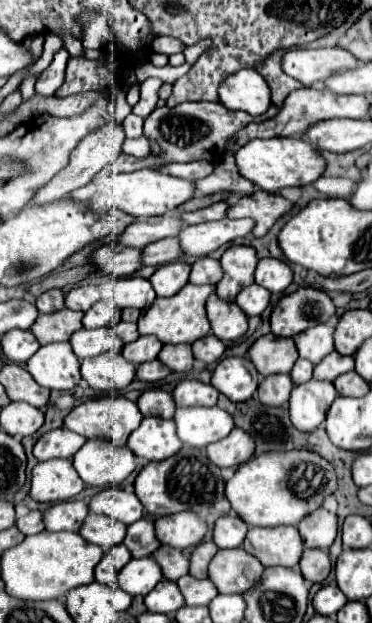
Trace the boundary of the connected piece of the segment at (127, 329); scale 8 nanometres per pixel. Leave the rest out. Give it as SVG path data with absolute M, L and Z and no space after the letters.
M120 322L114 326L116 334L124 340L124 342L134 342L140 334L138 334L138 326L136 324L128 324L128 322Z

